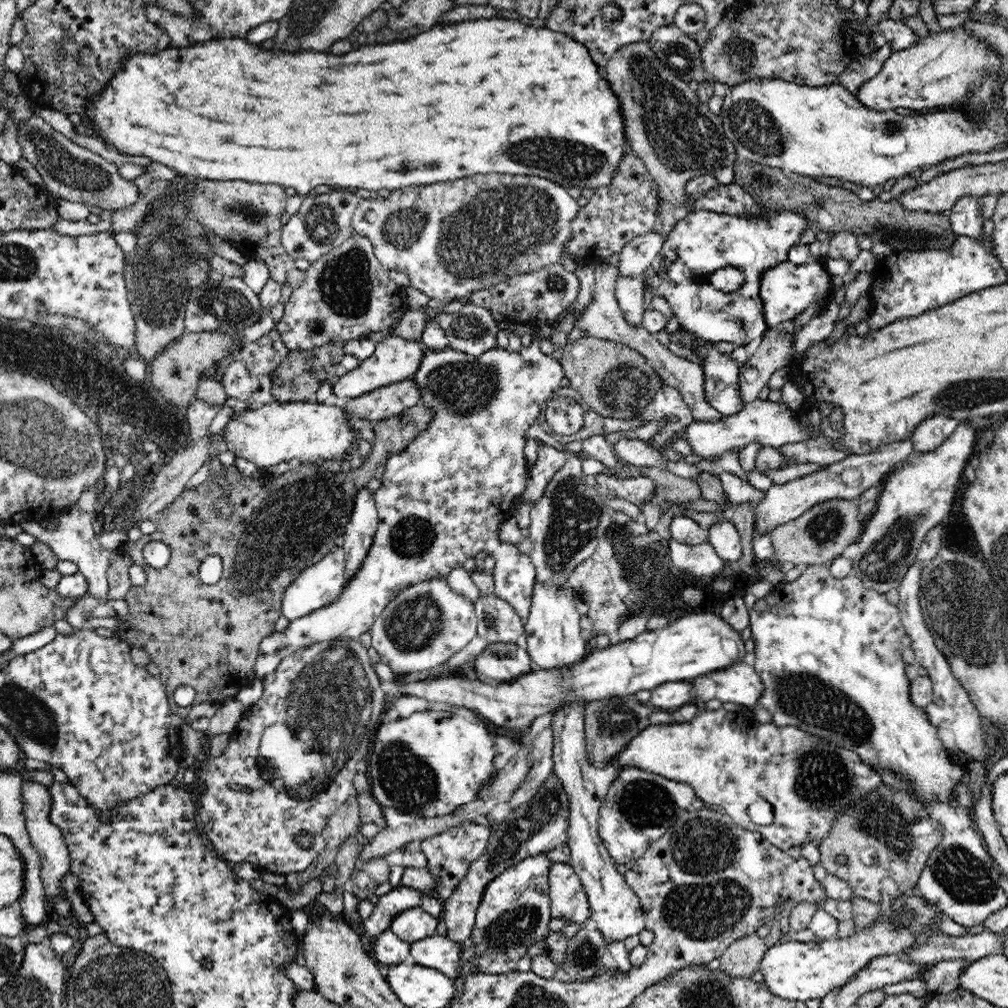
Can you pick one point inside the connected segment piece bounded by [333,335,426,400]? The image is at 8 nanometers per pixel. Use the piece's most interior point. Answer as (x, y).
(395, 359)

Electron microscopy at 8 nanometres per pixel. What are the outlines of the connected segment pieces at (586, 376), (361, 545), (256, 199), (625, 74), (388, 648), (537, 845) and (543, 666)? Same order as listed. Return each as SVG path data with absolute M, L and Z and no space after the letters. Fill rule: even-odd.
M586 336L573 343L568 342L565 350L567 356L562 365L566 378L570 380L569 387L579 392L590 409L599 415L620 420L636 418L646 411L655 398L656 392L665 385L652 365L648 364L646 357L621 342Z
M366 487L360 488L360 494L356 496L354 511L343 534L343 549L347 557L345 564L345 586L359 574L360 568L363 568L363 562L367 558L367 555L370 554L372 542L375 539L377 524L375 496Z
M200 179L191 214L200 223L227 236L232 246L249 260L262 260L269 269L269 279L281 285L288 272L295 268L295 258L283 247L283 226L280 217L288 201L285 188L278 184L252 184L245 180L213 181Z
M636 41L617 49L604 67L608 74L608 82L612 88L616 88L620 100L624 100L625 133L632 145L632 153L640 158L658 187L657 219L653 230L670 234L674 225L691 213L686 182L696 176L713 175L716 170L732 167L737 160L734 144L722 134L725 126L719 115L710 111L708 103L700 102L696 92L690 90L684 80L676 78L674 74L670 74L670 70L666 70L666 66L652 52L648 41Z
M432 578L408 587L387 607L369 631L372 647L384 664L387 664L402 683L413 683L438 676L439 667L460 652L476 635L476 619L472 602L458 596L447 583L447 578Z
M552 774L534 793L532 799L510 811L500 822L493 826L487 849L470 863L469 871L459 883L453 894L443 902L442 919L446 924L448 939L462 943L474 930L476 912L486 888L496 876L518 864L524 858L536 856L557 848L568 846L570 801L560 779Z
M534 580L530 617L524 621L530 660L541 671L568 671L587 656L588 637L582 636L581 615L576 609L576 593L571 587L552 588Z

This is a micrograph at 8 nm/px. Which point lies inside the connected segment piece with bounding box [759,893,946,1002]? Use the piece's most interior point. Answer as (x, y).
(796, 971)

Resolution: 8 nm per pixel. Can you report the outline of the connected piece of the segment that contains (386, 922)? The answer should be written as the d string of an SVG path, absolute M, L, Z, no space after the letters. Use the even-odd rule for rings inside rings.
M403 885L394 887L388 894L378 898L370 918L362 921L366 935L380 936L384 930L390 928L390 922L394 916L410 908L418 907L422 898L422 892L410 889Z

